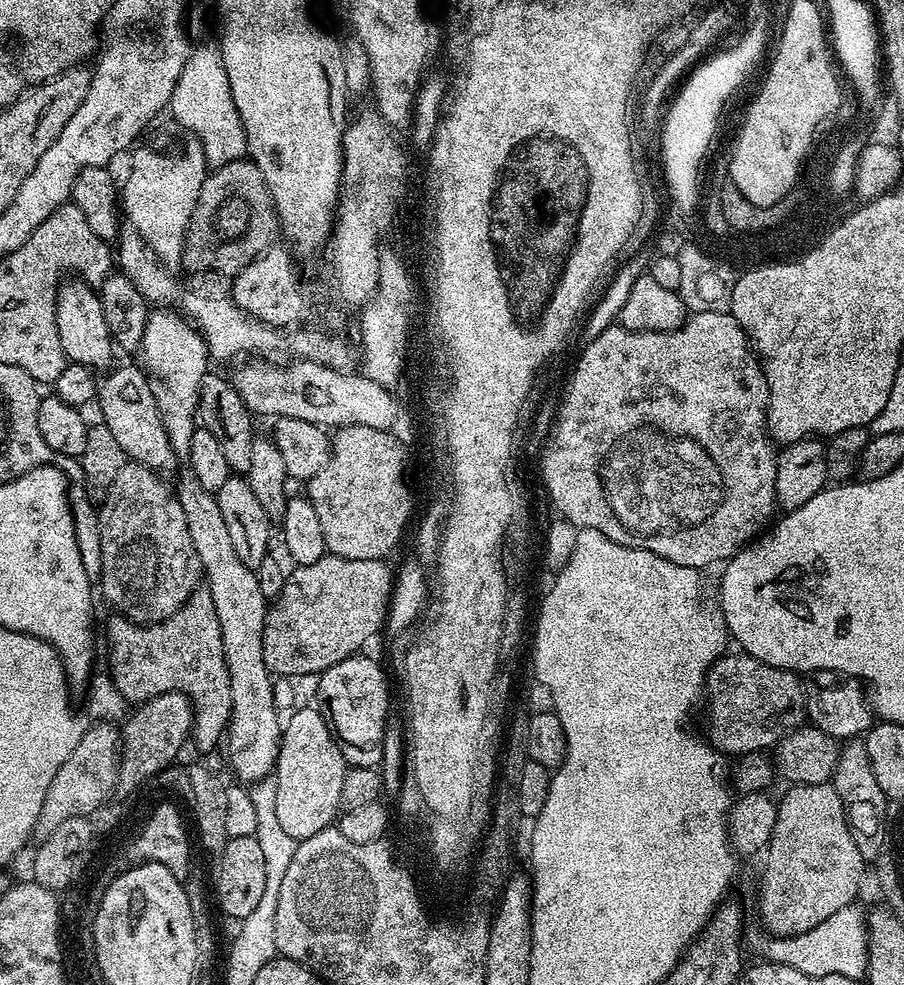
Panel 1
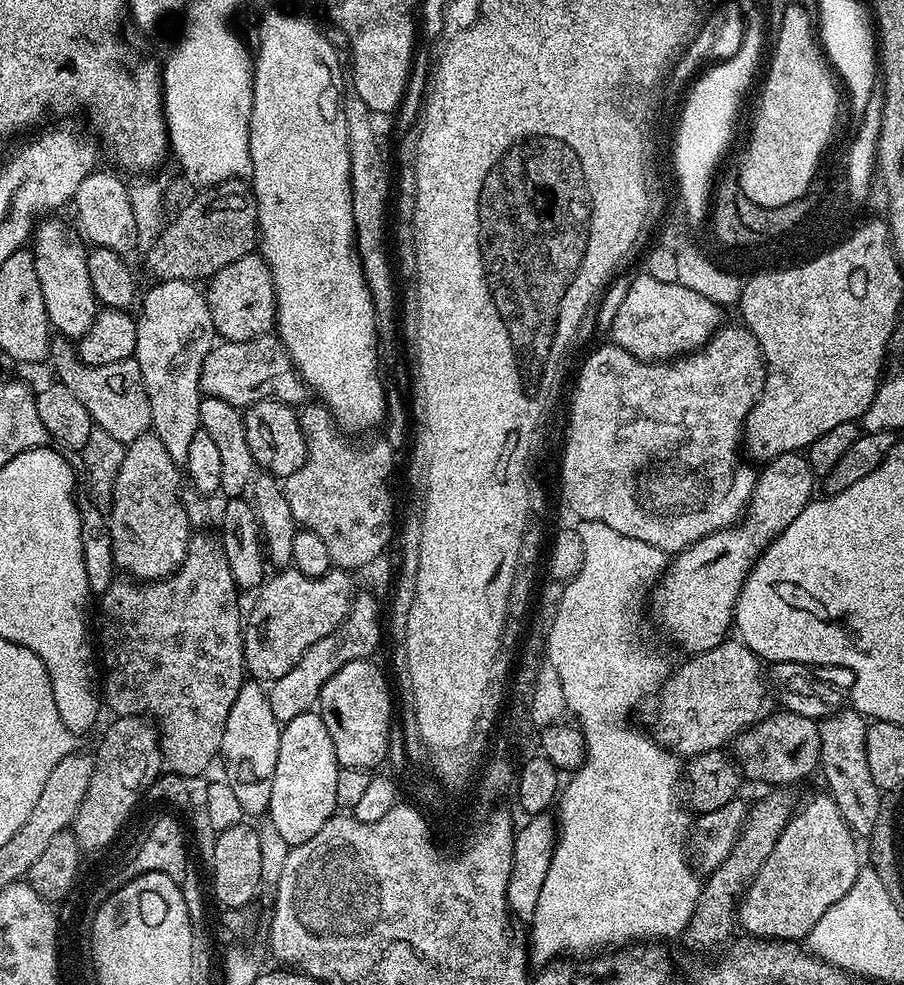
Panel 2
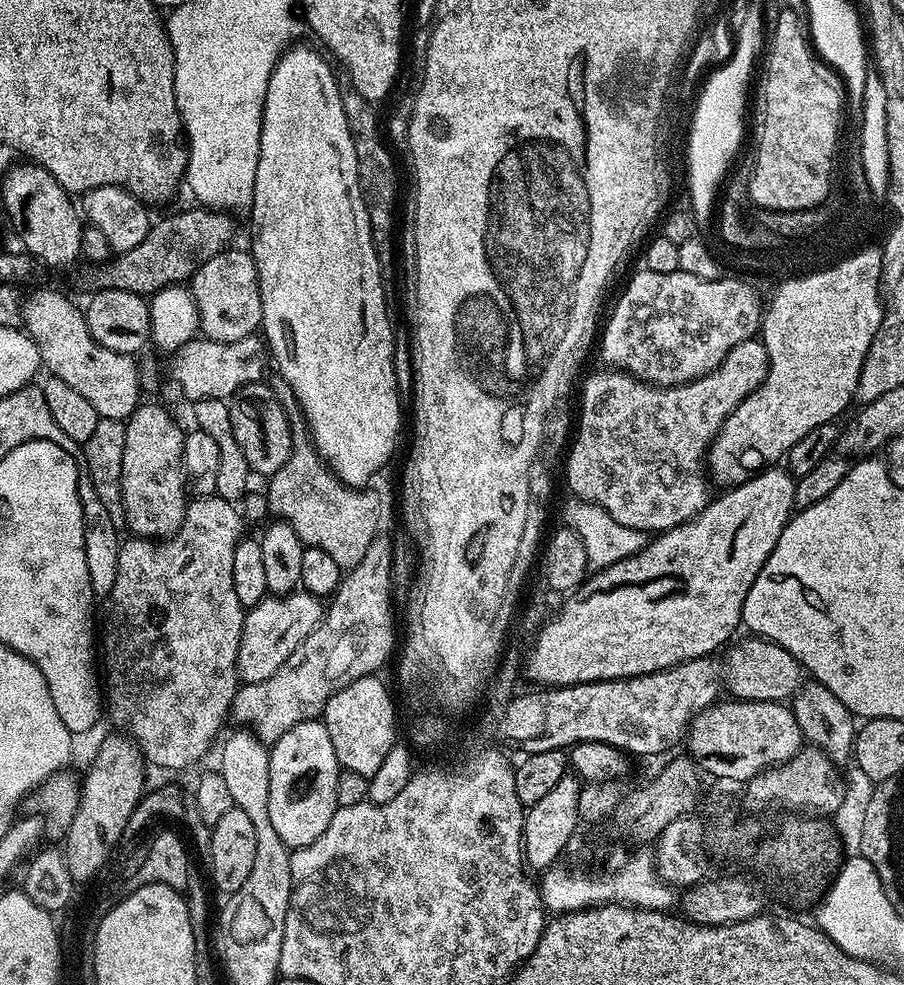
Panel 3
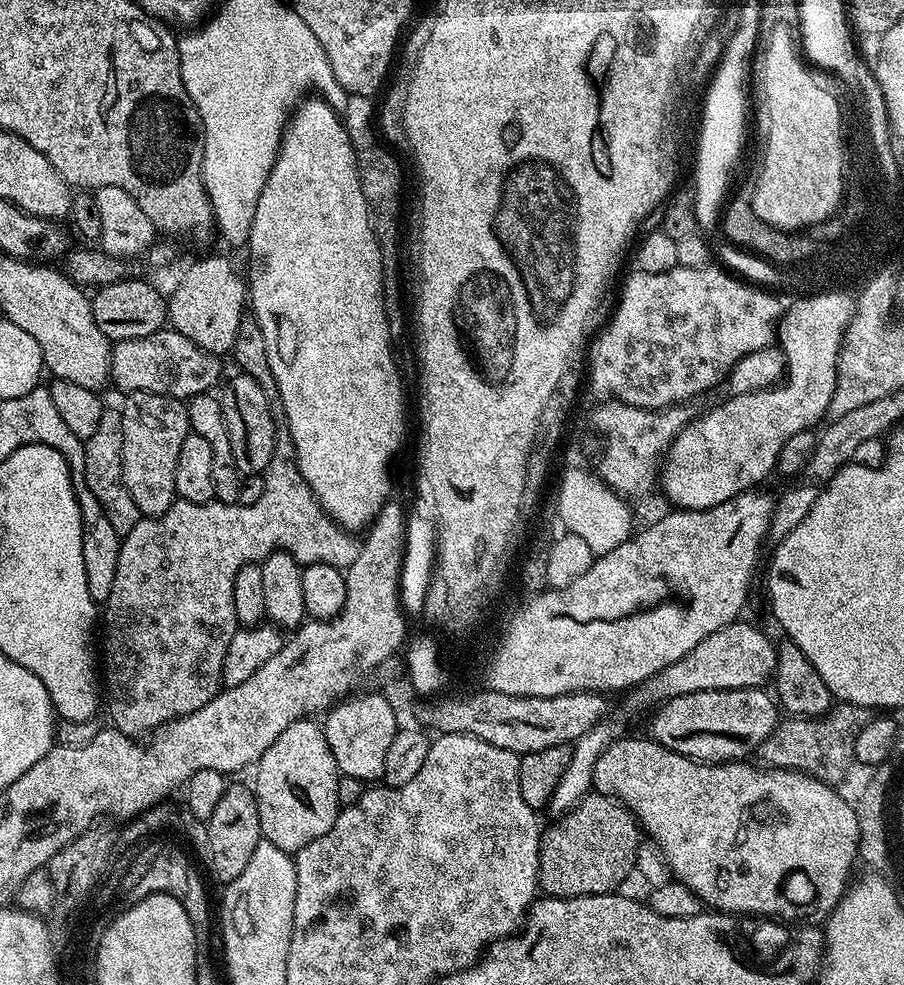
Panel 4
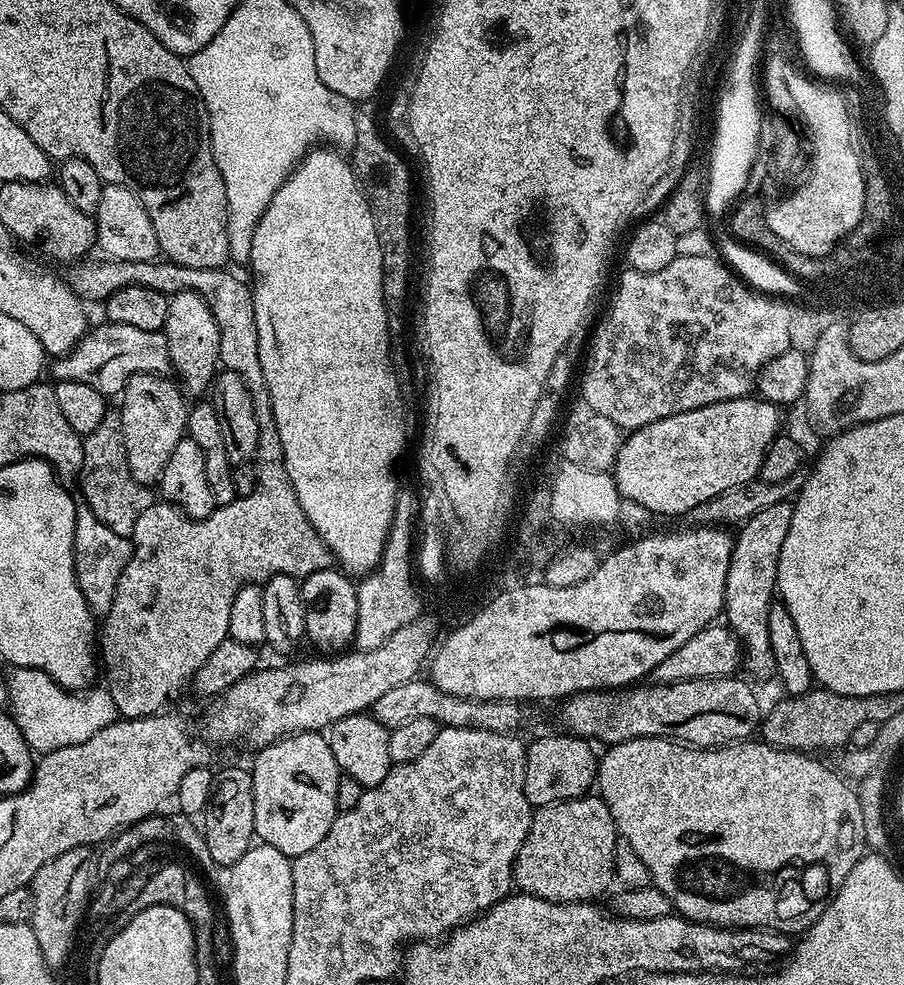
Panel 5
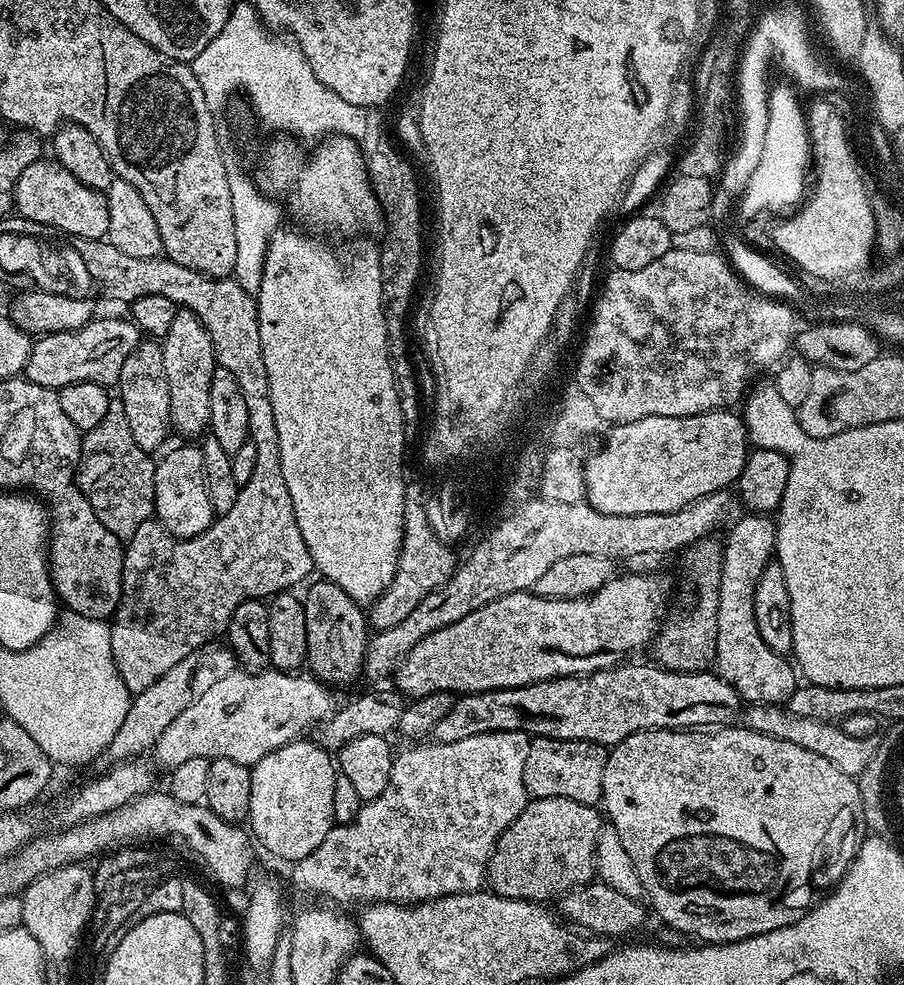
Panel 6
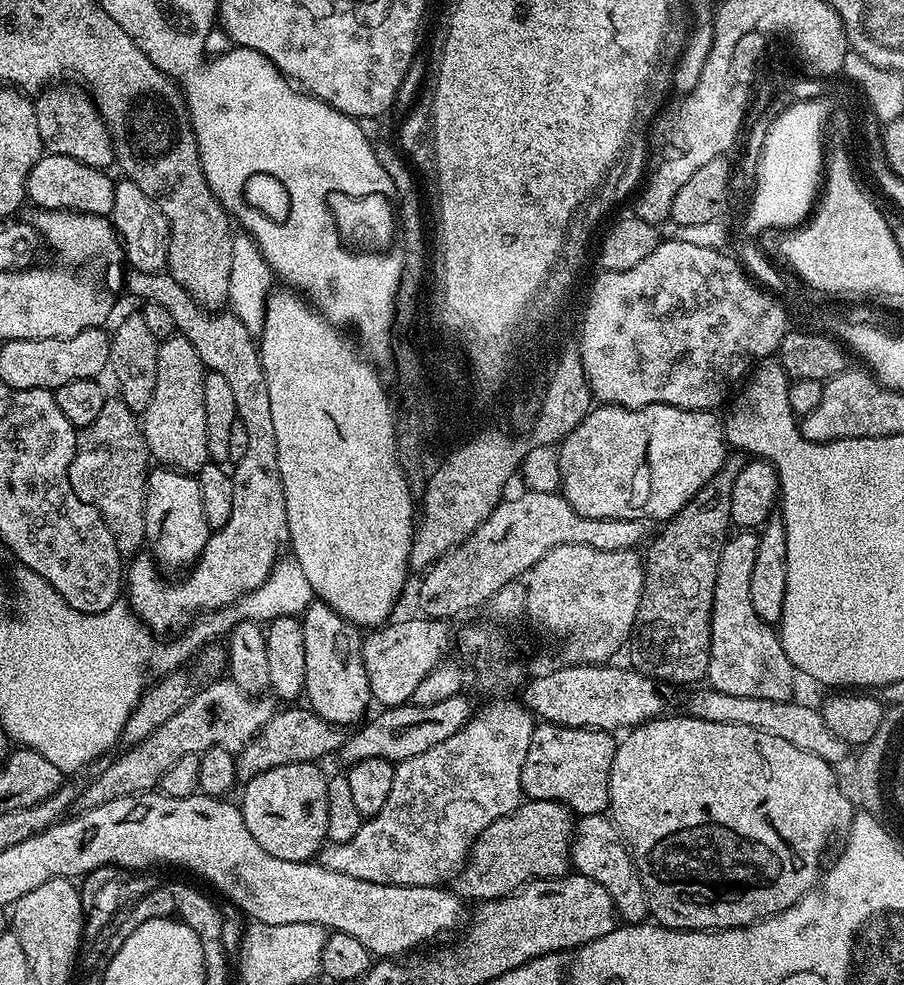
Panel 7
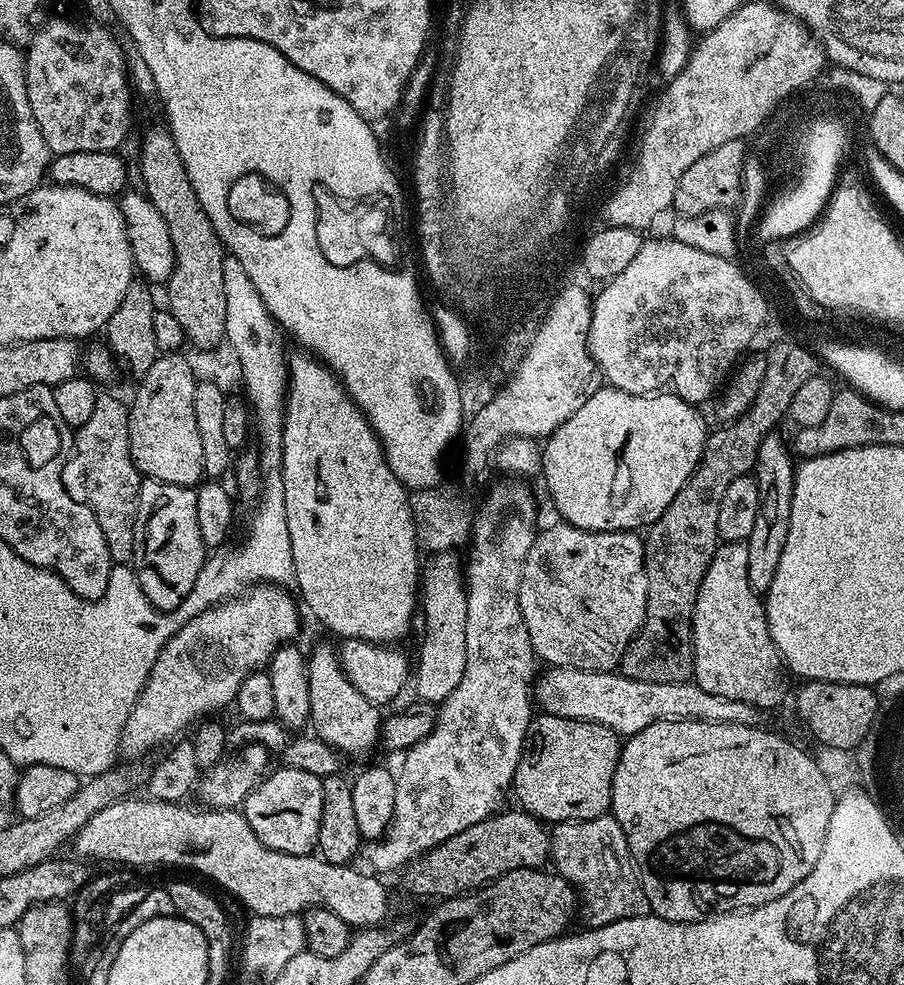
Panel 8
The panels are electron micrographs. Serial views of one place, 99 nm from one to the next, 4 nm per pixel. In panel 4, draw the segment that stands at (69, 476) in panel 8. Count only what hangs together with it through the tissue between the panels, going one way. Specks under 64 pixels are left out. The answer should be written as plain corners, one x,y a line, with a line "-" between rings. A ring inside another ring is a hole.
114,406
105,407
102,414
102,422
98,422
98,430
90,434
90,438
84,441
84,457
86,458
86,486
90,486
90,494
98,498
98,506
106,514
110,526
114,526
121,538
130,534
134,526
142,518
138,506
134,506
134,498
124,485
122,478
122,454
124,453
124,435
122,434
122,418
120,408

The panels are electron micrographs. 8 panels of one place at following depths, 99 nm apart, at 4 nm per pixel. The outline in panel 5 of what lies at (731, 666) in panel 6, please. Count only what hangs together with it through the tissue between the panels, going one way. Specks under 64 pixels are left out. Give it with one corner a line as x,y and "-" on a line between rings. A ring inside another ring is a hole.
783,500
778,502
778,506
758,510
754,518
739,525
732,542
730,566
726,574
722,616
727,627
731,628
740,639
742,664
745,669
748,667
747,675
757,676
760,680
766,679
767,676
771,677
776,671
774,654
770,650
766,614
770,614
770,606
774,603
774,597
778,592
776,587
778,558
782,554
782,542
786,542
786,533
790,530
792,505
792,500

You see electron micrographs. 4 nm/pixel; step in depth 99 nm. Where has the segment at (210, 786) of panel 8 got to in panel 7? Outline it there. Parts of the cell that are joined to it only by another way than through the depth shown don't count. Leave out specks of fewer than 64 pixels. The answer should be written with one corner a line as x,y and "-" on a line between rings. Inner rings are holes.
284,706
275,711
258,730
258,734
236,756
236,774
241,781
253,780
271,768
287,764
307,764
320,762
323,756
331,757
342,746
346,732
339,724
326,722
318,714
314,714
307,706

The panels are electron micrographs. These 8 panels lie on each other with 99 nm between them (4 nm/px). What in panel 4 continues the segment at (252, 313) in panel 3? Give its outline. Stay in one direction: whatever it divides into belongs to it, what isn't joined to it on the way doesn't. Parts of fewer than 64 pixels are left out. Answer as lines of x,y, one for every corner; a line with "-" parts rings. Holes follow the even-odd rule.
204,256
180,276
172,296
167,297
167,323
178,334
190,338
202,350
213,354
231,353
242,313
246,308
246,280
224,256

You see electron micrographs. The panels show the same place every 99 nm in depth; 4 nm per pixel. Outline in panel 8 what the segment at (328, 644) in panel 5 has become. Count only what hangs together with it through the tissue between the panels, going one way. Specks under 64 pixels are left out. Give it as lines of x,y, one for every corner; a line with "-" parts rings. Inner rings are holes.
328,644
314,645
312,656
310,652
307,661
310,678
311,731
322,742
334,746
334,750
345,757
366,755
375,744
378,744
382,736
381,709
362,698
362,694
358,694
358,686
354,686
354,682
346,678
337,649
333,645
332,648

